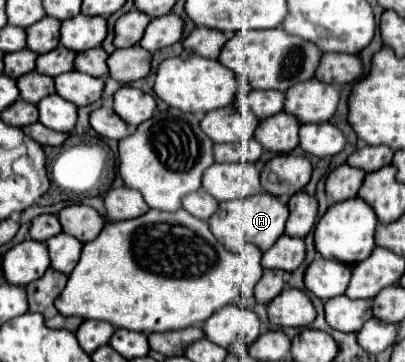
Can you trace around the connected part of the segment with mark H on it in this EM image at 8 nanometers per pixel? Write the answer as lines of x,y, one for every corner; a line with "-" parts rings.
261,192
255,196
243,198
243,200
219,202
217,212
207,220
207,224
209,224
209,230
213,232
213,236
231,252
237,252
237,248
241,246
241,238
245,238
247,242
255,244
261,252
265,252
285,232
287,216
289,216
289,210
279,198
273,198
271,194

